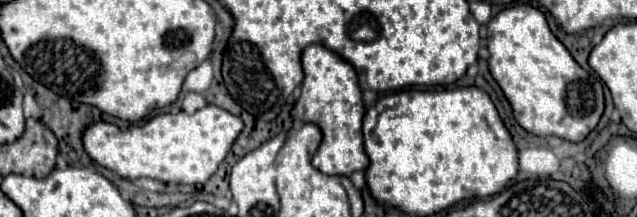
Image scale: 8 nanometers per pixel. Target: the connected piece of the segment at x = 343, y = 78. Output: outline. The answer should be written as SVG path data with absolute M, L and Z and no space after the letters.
M310 44L302 52L304 80L300 86L300 98L296 100L290 116L294 122L312 122L322 130L322 144L312 158L312 166L324 174L350 176L356 170L368 166L368 156L362 144L362 92L354 68L320 44Z

